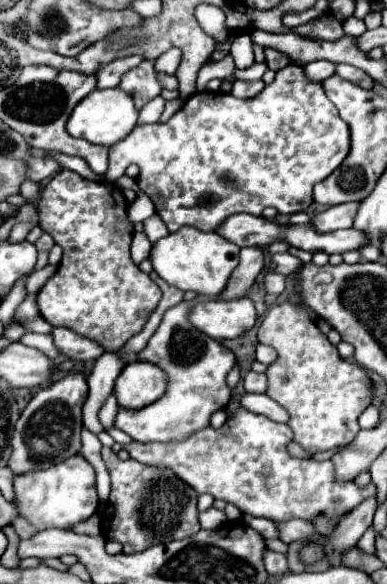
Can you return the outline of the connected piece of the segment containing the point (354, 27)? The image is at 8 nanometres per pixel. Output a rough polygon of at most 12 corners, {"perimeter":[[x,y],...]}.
{"perimeter":[[353,18],[343,22],[347,36],[361,36],[367,28],[365,22]]}

